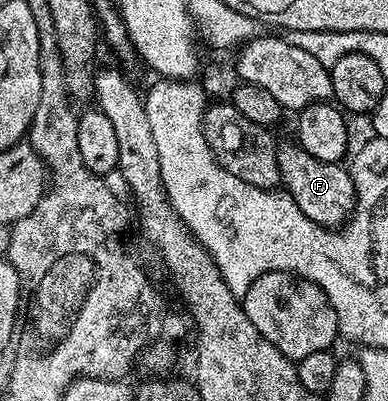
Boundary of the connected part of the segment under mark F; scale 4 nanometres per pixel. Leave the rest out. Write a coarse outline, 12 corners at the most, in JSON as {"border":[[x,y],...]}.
{"border":[[277,147],[281,185],[300,212],[327,228],[356,209],[349,169]]}

